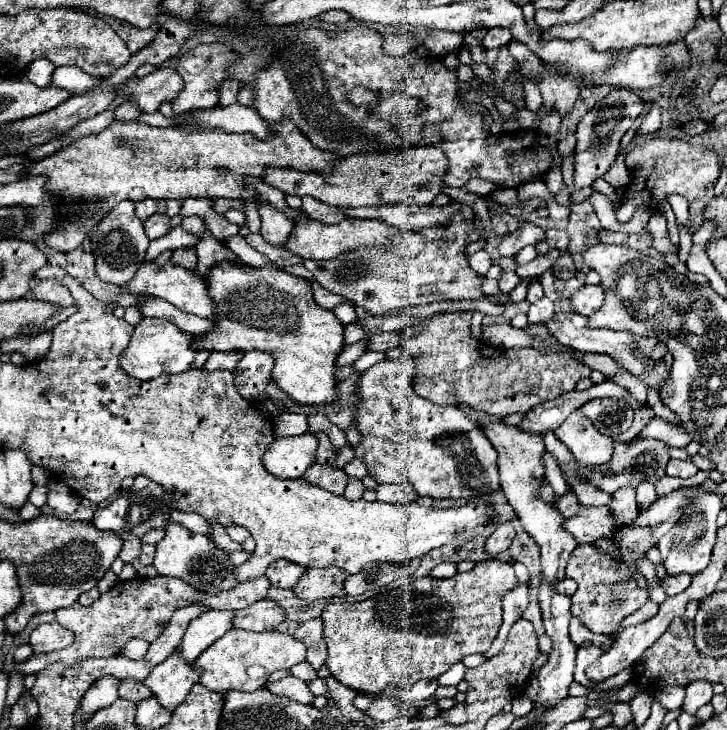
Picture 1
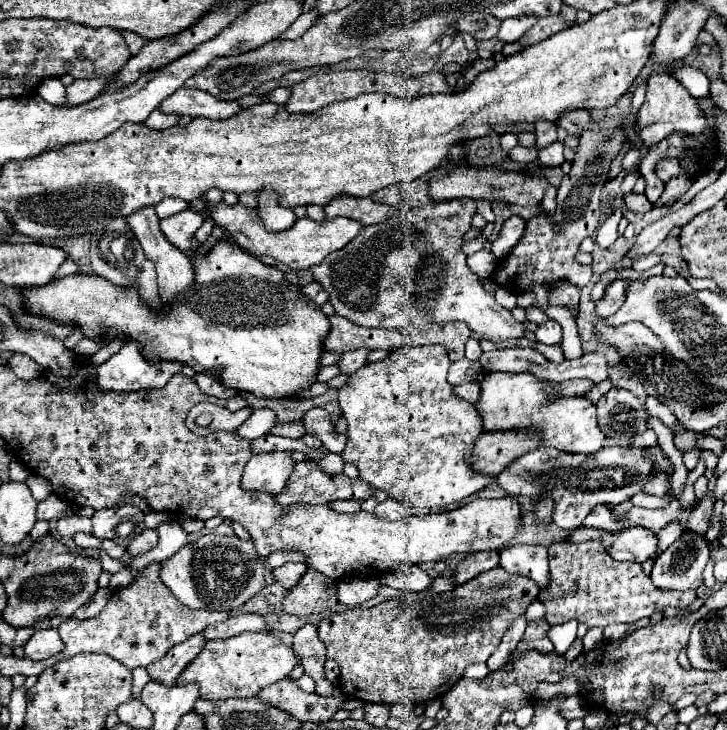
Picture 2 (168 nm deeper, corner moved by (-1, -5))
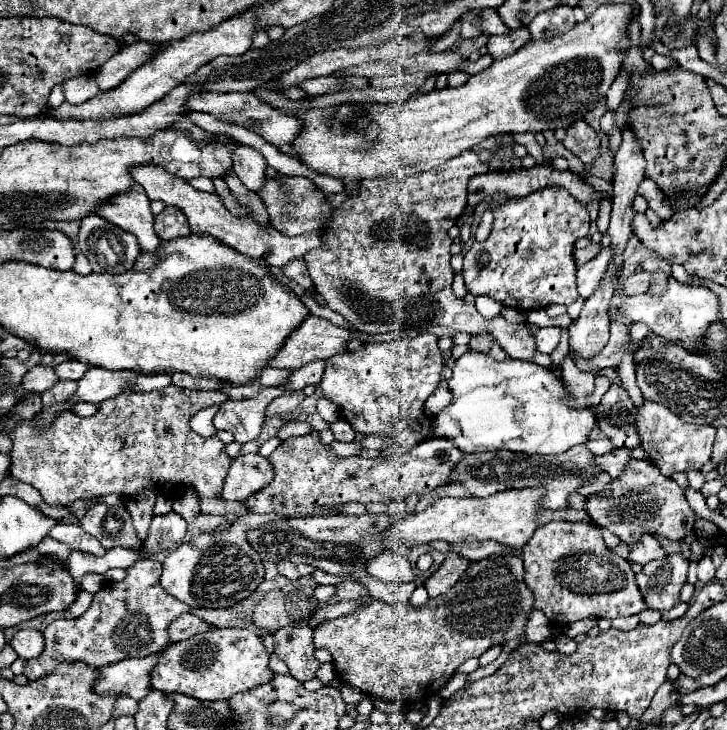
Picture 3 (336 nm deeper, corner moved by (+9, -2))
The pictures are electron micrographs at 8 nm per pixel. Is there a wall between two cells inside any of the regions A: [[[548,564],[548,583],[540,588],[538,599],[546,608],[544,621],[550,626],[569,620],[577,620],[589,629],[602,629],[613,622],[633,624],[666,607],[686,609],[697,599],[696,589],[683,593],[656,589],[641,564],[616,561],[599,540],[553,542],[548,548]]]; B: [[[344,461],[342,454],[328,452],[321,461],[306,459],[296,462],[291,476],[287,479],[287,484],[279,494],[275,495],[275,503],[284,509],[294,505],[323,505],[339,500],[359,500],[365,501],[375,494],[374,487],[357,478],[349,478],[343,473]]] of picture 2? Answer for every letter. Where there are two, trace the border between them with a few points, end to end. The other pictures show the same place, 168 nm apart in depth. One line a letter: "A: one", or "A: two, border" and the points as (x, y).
A: one
B: two, border (318, 461), (317, 464), (328, 473), (342, 471)

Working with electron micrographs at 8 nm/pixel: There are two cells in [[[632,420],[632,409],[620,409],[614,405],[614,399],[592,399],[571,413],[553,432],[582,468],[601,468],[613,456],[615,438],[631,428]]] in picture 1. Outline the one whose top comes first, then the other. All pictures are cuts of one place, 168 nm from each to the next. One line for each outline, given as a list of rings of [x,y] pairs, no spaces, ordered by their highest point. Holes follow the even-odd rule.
[[[592,399],[579,411],[593,421],[599,433],[607,437],[618,437],[628,431],[633,423],[632,409],[620,409],[614,405],[614,399]]]
[[[579,410],[553,432],[582,468],[601,468],[613,456],[615,438],[599,433],[593,421]]]

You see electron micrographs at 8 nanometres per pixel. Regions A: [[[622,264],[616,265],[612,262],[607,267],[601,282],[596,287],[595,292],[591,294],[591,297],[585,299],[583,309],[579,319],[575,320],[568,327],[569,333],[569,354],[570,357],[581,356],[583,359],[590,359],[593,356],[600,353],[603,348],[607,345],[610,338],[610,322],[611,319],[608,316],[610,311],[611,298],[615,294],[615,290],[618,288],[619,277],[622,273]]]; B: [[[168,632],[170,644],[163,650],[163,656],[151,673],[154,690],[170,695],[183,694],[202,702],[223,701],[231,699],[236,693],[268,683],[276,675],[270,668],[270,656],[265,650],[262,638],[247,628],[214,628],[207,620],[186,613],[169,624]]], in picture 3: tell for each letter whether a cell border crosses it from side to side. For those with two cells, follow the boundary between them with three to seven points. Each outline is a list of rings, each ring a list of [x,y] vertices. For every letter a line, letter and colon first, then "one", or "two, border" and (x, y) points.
A: one
B: two, border (214, 628), (192, 636), (170, 644)

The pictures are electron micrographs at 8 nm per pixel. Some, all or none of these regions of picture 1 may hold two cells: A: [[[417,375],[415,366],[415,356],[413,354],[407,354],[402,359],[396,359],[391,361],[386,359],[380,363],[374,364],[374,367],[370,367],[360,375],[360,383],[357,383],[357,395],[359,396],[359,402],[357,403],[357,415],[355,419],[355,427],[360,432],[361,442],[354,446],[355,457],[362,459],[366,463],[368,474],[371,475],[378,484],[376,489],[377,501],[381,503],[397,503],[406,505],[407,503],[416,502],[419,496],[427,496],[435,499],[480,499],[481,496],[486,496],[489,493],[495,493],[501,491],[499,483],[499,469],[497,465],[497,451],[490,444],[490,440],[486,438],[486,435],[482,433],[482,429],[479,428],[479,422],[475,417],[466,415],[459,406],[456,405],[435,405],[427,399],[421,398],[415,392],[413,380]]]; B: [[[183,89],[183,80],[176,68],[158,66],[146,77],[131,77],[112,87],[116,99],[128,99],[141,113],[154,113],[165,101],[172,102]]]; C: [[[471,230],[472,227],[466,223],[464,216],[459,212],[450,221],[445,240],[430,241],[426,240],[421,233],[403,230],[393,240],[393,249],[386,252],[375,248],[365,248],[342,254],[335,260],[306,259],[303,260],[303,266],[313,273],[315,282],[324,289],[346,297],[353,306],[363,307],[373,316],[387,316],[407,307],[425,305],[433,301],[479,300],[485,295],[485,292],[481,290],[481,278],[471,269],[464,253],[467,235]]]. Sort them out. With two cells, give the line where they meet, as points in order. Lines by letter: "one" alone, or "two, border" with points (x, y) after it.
A: two, border (379, 484), (381, 482), (409, 482), (419, 495)
B: one
C: one

